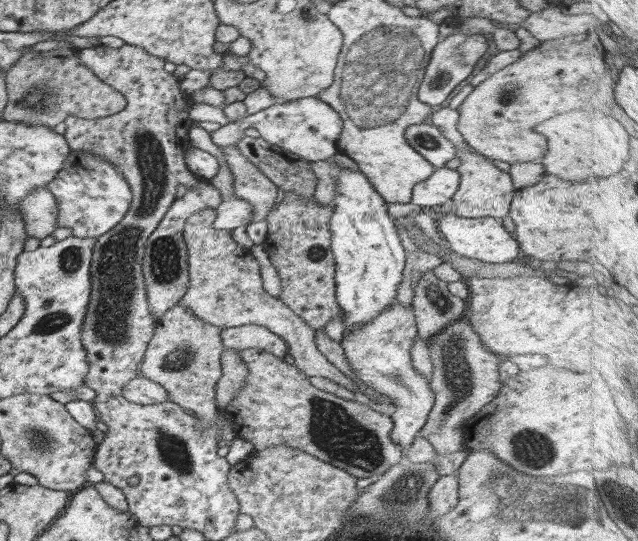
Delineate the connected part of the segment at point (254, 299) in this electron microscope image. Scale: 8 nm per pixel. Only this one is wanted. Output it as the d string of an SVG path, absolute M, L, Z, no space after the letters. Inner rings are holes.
M204 208L187 217L182 228L182 239L186 246L188 265L188 287L178 304L191 310L191 315L199 321L218 327L256 325L267 328L283 339L288 346L288 354L293 364L308 377L328 378L335 385L351 391L356 400L367 407L374 404L369 398L361 399L355 381L335 368L318 350L314 343L314 330L309 328L299 316L291 312L277 297L269 296L262 288L259 265L252 259L249 250L239 247L231 239L227 230L215 230L211 223L215 218L214 208Z

